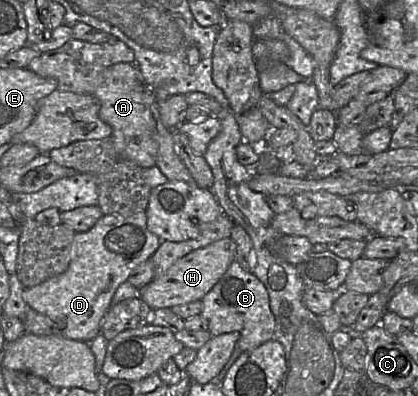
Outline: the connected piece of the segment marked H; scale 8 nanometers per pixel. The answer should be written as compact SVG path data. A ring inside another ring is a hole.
M224 238L190 252L177 260L164 275L139 289L138 298L152 310L201 301L236 260L236 248L231 238Z

